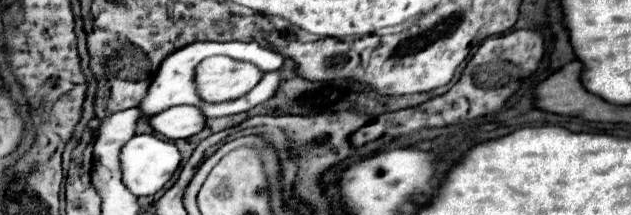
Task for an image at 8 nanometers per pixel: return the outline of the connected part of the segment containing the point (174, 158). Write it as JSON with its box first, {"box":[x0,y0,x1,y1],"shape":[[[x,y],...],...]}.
{"box":[120,135,182,197],"shape":[[[134,135],[126,143],[126,147],[120,151],[120,161],[122,161],[122,171],[124,171],[122,175],[124,185],[128,185],[128,189],[136,197],[142,197],[142,195],[158,193],[170,181],[170,177],[174,175],[174,171],[178,169],[182,161],[182,155],[174,143],[158,139],[156,135]]]}

